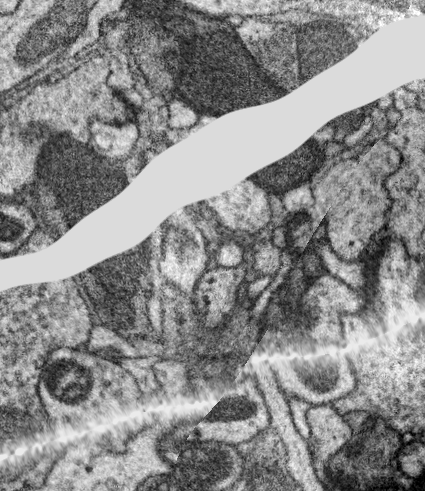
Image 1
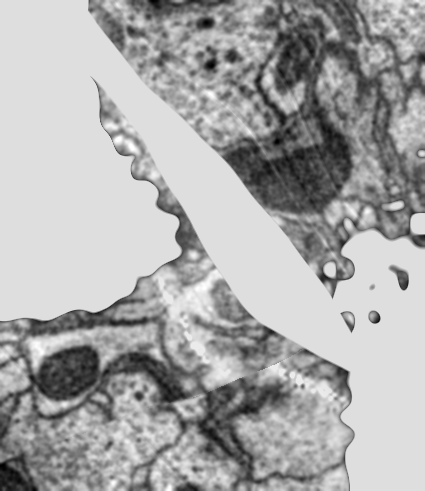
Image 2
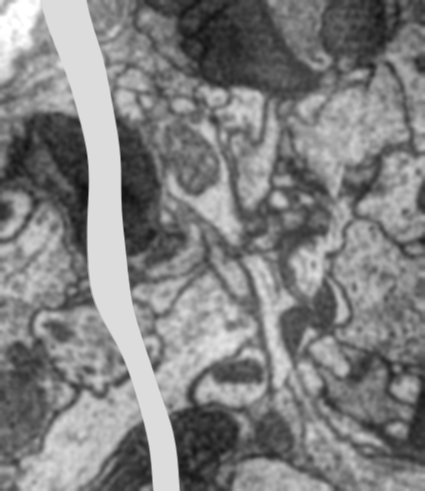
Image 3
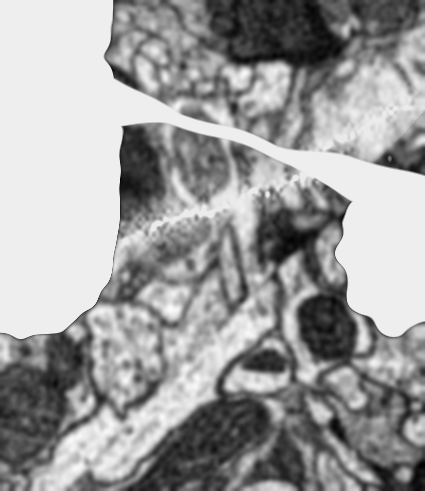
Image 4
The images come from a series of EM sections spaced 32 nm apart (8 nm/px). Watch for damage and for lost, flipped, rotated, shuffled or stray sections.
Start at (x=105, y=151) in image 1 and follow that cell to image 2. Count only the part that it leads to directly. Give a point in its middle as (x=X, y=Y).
(x=339, y=210)

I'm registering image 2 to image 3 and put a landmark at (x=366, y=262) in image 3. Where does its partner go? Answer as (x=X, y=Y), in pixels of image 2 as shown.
(x=135, y=426)

